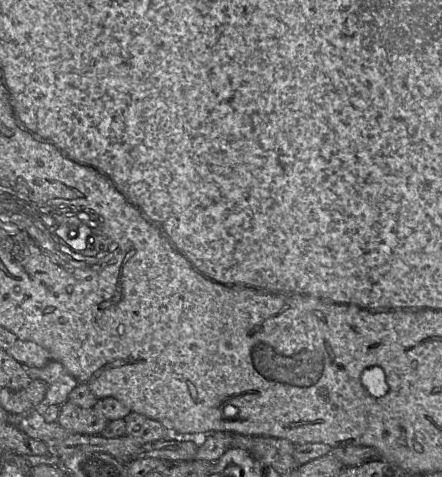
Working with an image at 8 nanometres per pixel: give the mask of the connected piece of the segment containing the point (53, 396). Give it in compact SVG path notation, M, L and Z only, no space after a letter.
M50 361L42 368L22 366L32 380L43 380L48 386L44 399L34 408L42 416L51 405L65 403L69 393L78 385L77 379L60 362Z

